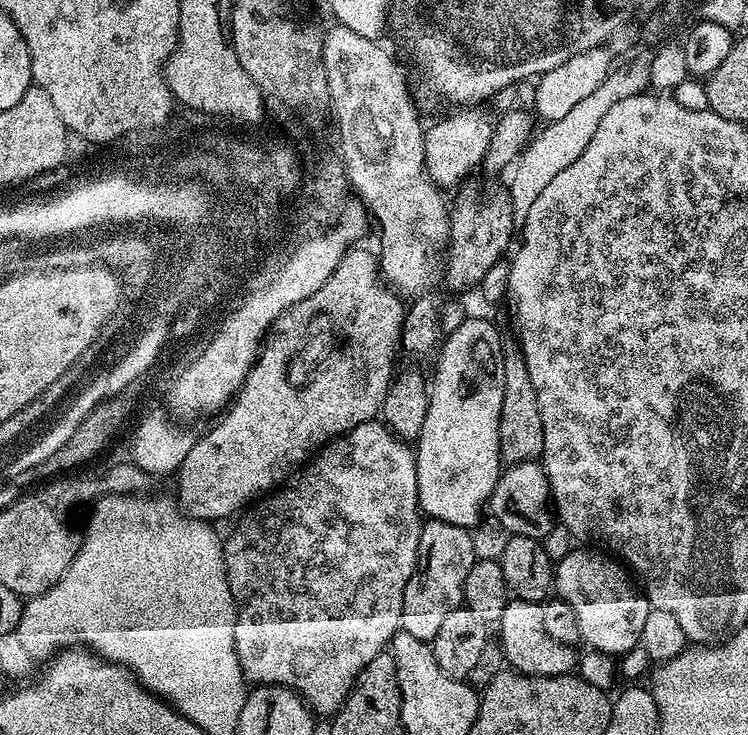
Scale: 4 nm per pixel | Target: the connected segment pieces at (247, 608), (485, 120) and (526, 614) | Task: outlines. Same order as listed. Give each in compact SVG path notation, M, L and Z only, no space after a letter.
M379 419L367 420L354 426L354 430L344 436L325 444L287 483L255 501L236 522L232 533L223 541L224 565L228 585L236 603L234 642L245 677L256 686L282 684L285 688L292 688L308 703L317 717L331 718L344 705L345 698L351 694L362 670L366 670L366 666L370 666L370 662L374 662L374 658L378 658L378 654L391 645L394 634L401 631L402 598L406 594L406 582L410 582L416 569L418 538L422 527L416 453L405 441L399 440L387 424Z
M464 106L453 114L449 120L440 120L433 128L429 127L424 134L424 170L428 177L436 183L436 187L441 190L455 189L475 168L479 169L484 163L484 155L488 153L490 138L494 127L493 117L487 116L480 106Z
M509 599L506 610L502 610L498 628L498 643L504 652L505 665L511 671L521 672L527 676L567 676L577 671L577 649L573 645L557 642L555 638L550 638L550 634L546 634L542 619L542 603Z

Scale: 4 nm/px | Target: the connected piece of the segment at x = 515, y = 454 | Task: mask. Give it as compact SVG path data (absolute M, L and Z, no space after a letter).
M515 343L503 345L504 349L504 393L502 414L498 426L500 458L505 465L521 464L536 460L544 454L544 431L542 410L538 410L538 394L534 394L534 382L530 382L530 370L526 370L524 355Z

